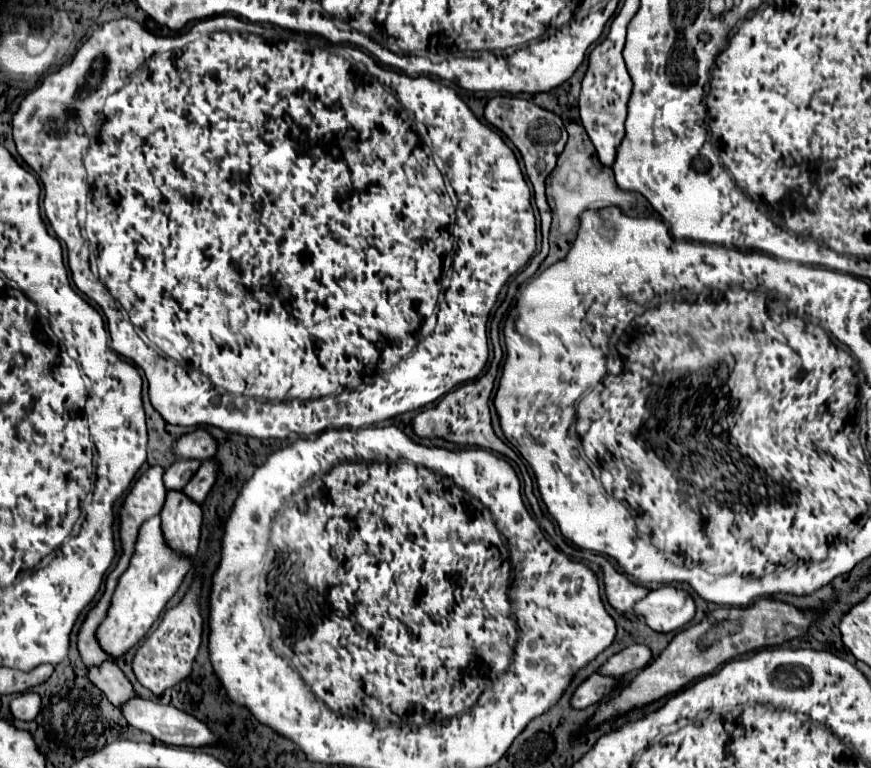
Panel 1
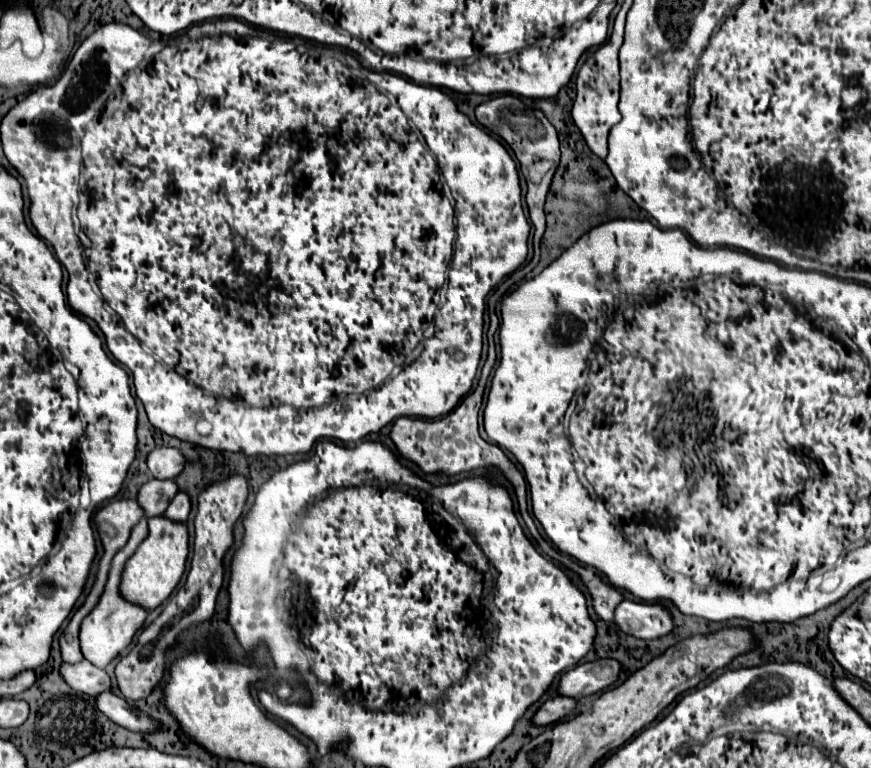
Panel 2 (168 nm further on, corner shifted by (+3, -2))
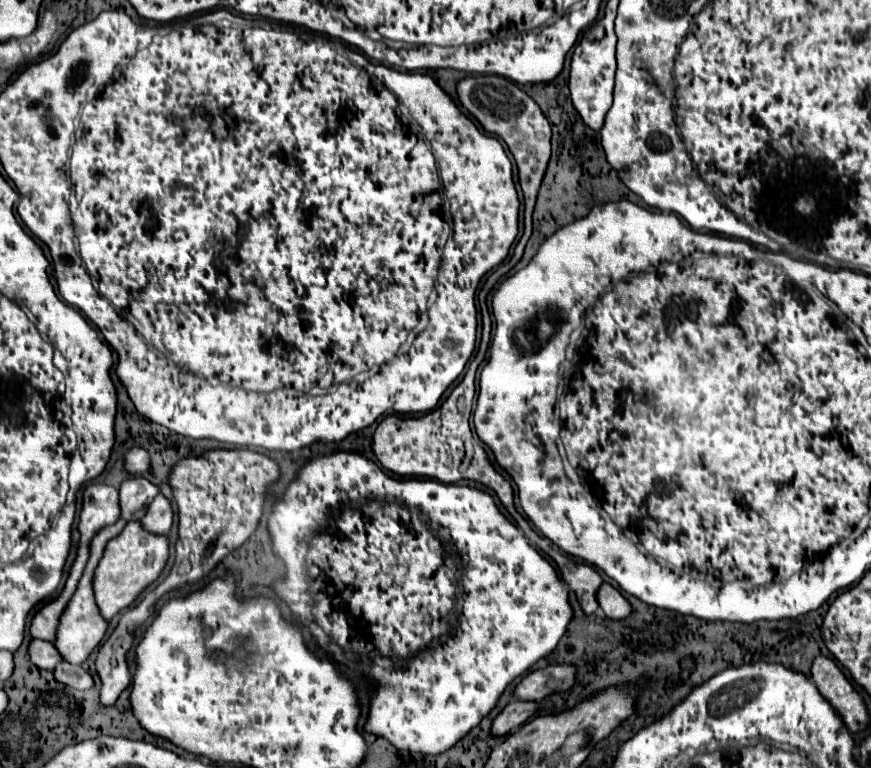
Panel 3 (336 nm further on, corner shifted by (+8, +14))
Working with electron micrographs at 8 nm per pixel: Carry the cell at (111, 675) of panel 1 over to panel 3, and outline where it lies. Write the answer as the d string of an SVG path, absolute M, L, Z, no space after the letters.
M33 640L29 646L29 656L35 666L45 670L53 670L57 664L65 662L63 656L59 656L59 650L55 650L55 644L45 640Z

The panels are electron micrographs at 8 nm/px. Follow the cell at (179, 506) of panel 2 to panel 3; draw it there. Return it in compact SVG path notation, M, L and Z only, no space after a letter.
M163 494L155 496L151 506L147 508L147 514L141 518L141 522L153 534L167 534L171 524L173 524L171 502Z

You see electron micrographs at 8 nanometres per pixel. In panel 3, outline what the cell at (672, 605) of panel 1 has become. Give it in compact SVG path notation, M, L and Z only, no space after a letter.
M607 582L599 588L597 600L599 600L599 606L601 606L601 610L605 612L607 618L621 620L621 618L627 618L627 616L633 614L633 608L625 600L625 596L617 588L613 588L611 584L607 584Z

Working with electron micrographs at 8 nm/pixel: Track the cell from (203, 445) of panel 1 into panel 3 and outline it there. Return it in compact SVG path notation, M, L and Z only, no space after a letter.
M133 446L125 456L125 468L131 474L145 474L151 468L151 456L145 448Z

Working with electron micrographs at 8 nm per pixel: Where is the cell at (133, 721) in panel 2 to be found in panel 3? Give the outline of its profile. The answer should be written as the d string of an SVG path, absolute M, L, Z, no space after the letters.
M59 664L55 668L55 678L65 684L65 686L71 686L71 688L77 688L77 690L91 690L95 688L95 682L93 682L93 676L81 668L81 666L73 666L73 664Z

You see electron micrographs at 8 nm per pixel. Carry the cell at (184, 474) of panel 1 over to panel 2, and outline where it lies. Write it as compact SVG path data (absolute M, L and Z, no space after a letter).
M174 480L146 482L136 496L136 500L144 512L144 518L160 516L164 512L164 508L168 508L168 504L176 496L176 492L178 492L178 486L174 484Z

